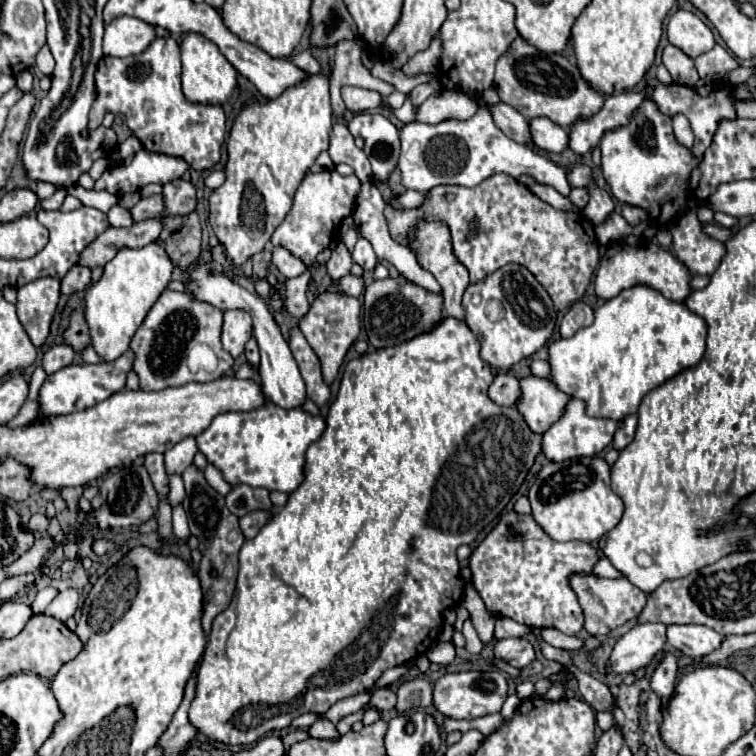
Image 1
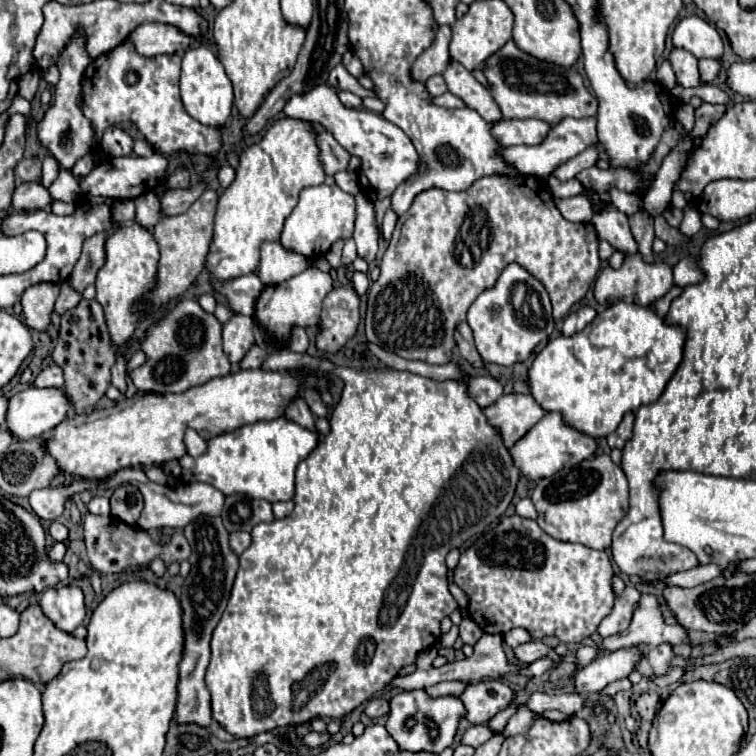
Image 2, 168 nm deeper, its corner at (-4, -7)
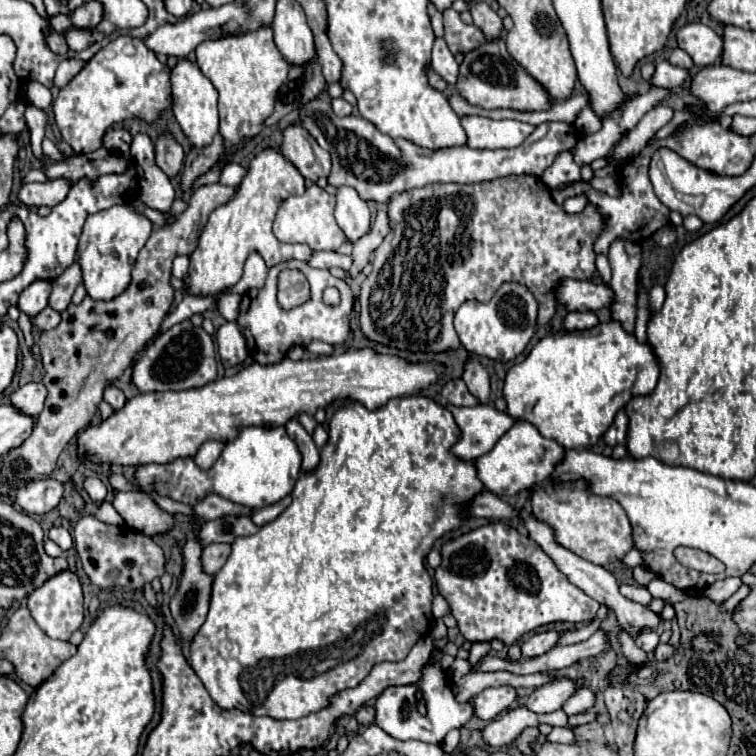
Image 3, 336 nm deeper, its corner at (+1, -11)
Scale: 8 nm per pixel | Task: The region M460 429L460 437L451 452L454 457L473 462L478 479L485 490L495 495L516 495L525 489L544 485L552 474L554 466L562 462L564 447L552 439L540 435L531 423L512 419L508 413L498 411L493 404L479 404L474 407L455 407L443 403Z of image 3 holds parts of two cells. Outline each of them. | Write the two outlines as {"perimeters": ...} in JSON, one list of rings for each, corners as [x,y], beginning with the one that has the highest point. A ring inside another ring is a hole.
{"perimeters":[[[[443,403],[460,429],[460,437],[451,452],[454,457],[466,462],[488,453],[493,449],[498,439],[514,425],[508,413],[498,411],[493,404],[479,404],[474,407],[455,407],[450,403]]],[[[515,420],[514,425],[498,439],[493,449],[473,460],[478,479],[485,490],[495,495],[516,495],[525,489],[544,485],[552,474],[554,466],[562,462],[564,447],[552,439],[540,435],[538,429],[526,421]]]]}

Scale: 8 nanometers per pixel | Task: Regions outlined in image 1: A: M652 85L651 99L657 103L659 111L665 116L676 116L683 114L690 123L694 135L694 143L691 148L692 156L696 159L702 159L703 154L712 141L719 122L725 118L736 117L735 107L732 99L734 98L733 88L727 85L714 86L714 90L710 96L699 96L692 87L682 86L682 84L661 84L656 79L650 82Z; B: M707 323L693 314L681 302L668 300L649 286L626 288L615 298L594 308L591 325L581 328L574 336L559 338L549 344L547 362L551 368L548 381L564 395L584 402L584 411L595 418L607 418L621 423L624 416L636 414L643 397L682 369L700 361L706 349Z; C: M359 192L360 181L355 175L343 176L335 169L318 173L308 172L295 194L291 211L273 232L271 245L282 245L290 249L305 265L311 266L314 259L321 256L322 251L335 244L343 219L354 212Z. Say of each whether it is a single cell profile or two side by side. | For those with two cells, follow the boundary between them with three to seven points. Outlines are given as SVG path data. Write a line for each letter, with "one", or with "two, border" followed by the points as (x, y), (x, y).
A: one
B: one
C: one

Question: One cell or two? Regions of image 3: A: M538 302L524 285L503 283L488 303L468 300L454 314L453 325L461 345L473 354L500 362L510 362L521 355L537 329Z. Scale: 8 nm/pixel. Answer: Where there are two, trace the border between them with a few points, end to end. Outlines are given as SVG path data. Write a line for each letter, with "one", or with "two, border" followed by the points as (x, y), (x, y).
A: one

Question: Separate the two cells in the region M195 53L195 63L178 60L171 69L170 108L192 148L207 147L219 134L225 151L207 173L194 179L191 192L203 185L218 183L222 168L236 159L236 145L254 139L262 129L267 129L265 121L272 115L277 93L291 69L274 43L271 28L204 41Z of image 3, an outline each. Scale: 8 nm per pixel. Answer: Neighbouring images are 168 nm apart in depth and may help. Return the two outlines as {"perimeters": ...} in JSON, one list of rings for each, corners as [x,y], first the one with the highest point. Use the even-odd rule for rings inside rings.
{"perimeters":[[[[262,28],[241,36],[204,41],[196,47],[195,53],[196,66],[212,82],[218,93],[219,135],[222,136],[225,151],[207,173],[194,179],[191,192],[203,185],[218,183],[222,168],[236,159],[236,145],[254,139],[256,135],[260,135],[262,129],[267,129],[265,121],[272,115],[277,93],[286,82],[291,69],[274,43],[271,28]]],[[[178,60],[177,65],[171,69],[171,111],[182,134],[188,139],[192,148],[207,147],[219,134],[219,113],[217,107],[218,93],[212,82],[202,74],[196,62]]]]}

